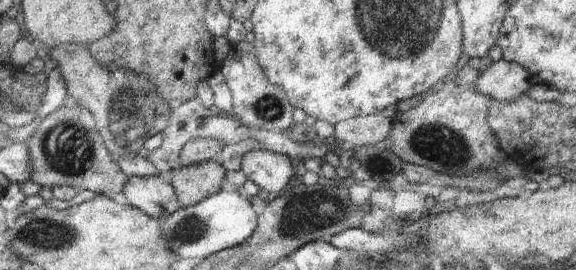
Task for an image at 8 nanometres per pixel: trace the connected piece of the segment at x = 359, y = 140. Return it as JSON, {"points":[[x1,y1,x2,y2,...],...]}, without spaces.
{"points":[[380,112,368,116,357,116,349,119,349,121,345,121,345,123,339,123,339,125,337,125,337,137,357,146,374,146,377,145,377,143,381,143,381,141,387,141,387,139,391,137,392,122,393,117,385,117,385,115]]}

